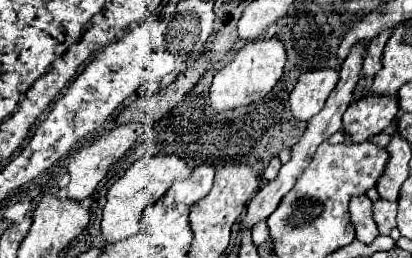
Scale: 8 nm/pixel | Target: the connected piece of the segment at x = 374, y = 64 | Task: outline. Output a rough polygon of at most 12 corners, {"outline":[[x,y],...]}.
{"outline":[[391,29],[379,33],[367,49],[363,75],[375,77],[383,67],[383,47]]}

